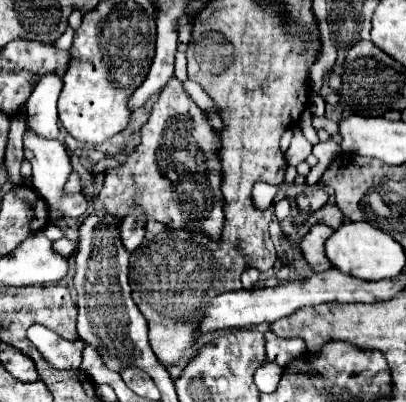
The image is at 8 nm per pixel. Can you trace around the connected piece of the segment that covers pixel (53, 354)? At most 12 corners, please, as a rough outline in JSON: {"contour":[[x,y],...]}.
{"contour":[[35,324],[27,338],[59,369],[79,369],[81,341]]}

